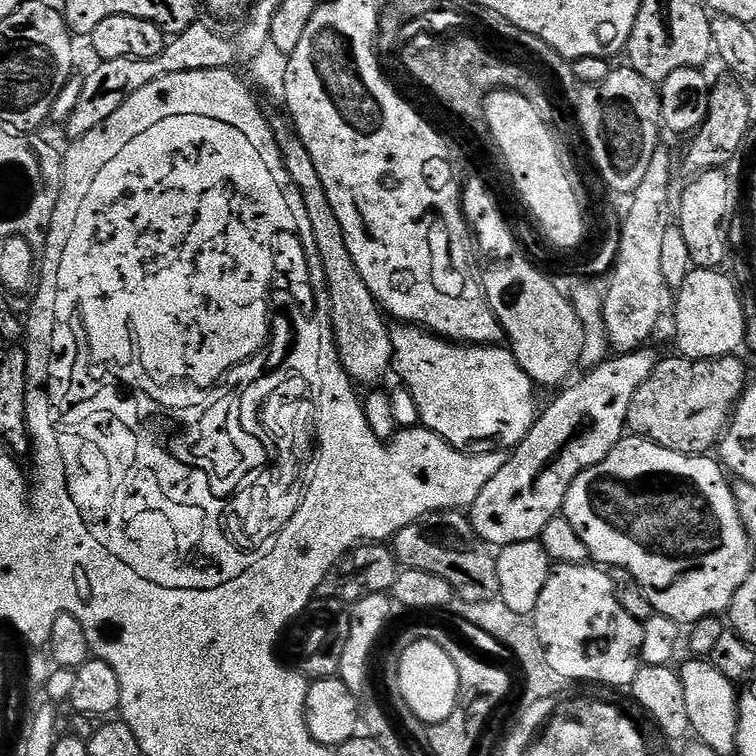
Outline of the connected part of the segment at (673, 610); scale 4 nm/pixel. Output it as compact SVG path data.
M628 434L621 438L597 464L590 466L585 472L578 474L578 478L572 480L562 505L563 519L568 520L570 526L574 526L574 530L582 538L585 546L588 547L589 557L595 560L596 556L595 563L600 566L621 564L622 567L636 572L637 582L642 587L649 588L652 591L648 596L649 602L652 603L651 611L675 620L681 626L691 626L704 616L727 613L732 607L732 599L738 590L738 586L742 586L742 582L746 582L746 578L754 570L754 564L752 564L752 548L754 548L754 544L753 541L749 540L748 531L744 529L744 523L736 509L736 494L733 485L731 483L728 485L729 477L726 475L725 469L715 459L712 461L712 458L708 454L687 456L681 452L666 450L652 440L645 440L642 436Z

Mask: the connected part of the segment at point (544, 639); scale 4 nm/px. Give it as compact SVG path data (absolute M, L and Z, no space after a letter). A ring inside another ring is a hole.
M588 562L553 567L548 573L546 586L542 586L542 594L538 594L534 627L550 666L568 682L593 680L596 684L613 684L616 688L627 689L634 682L636 672L642 667L640 647L644 625L620 605L616 588L604 572L607 571L603 567L593 566Z

